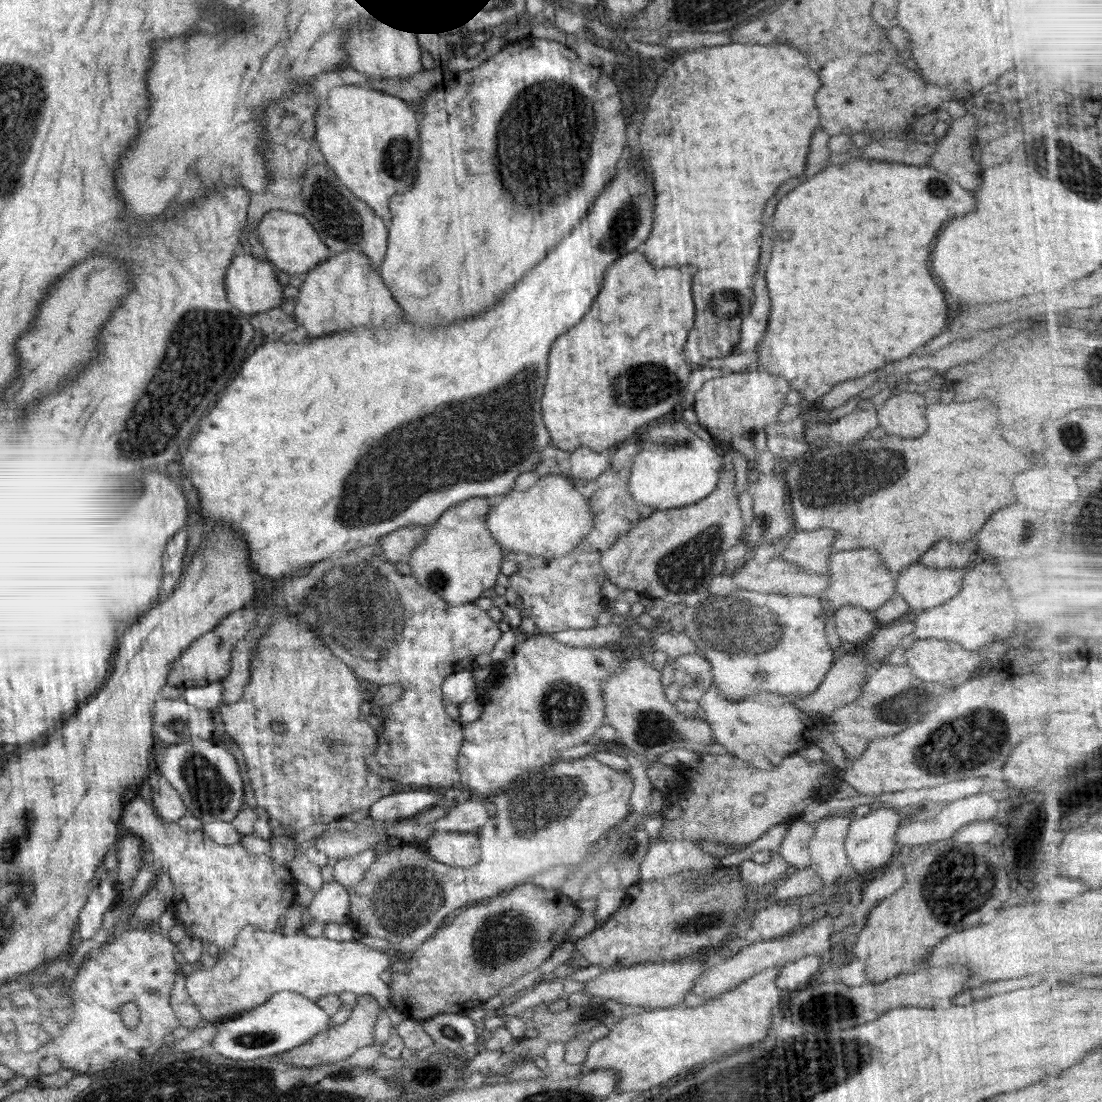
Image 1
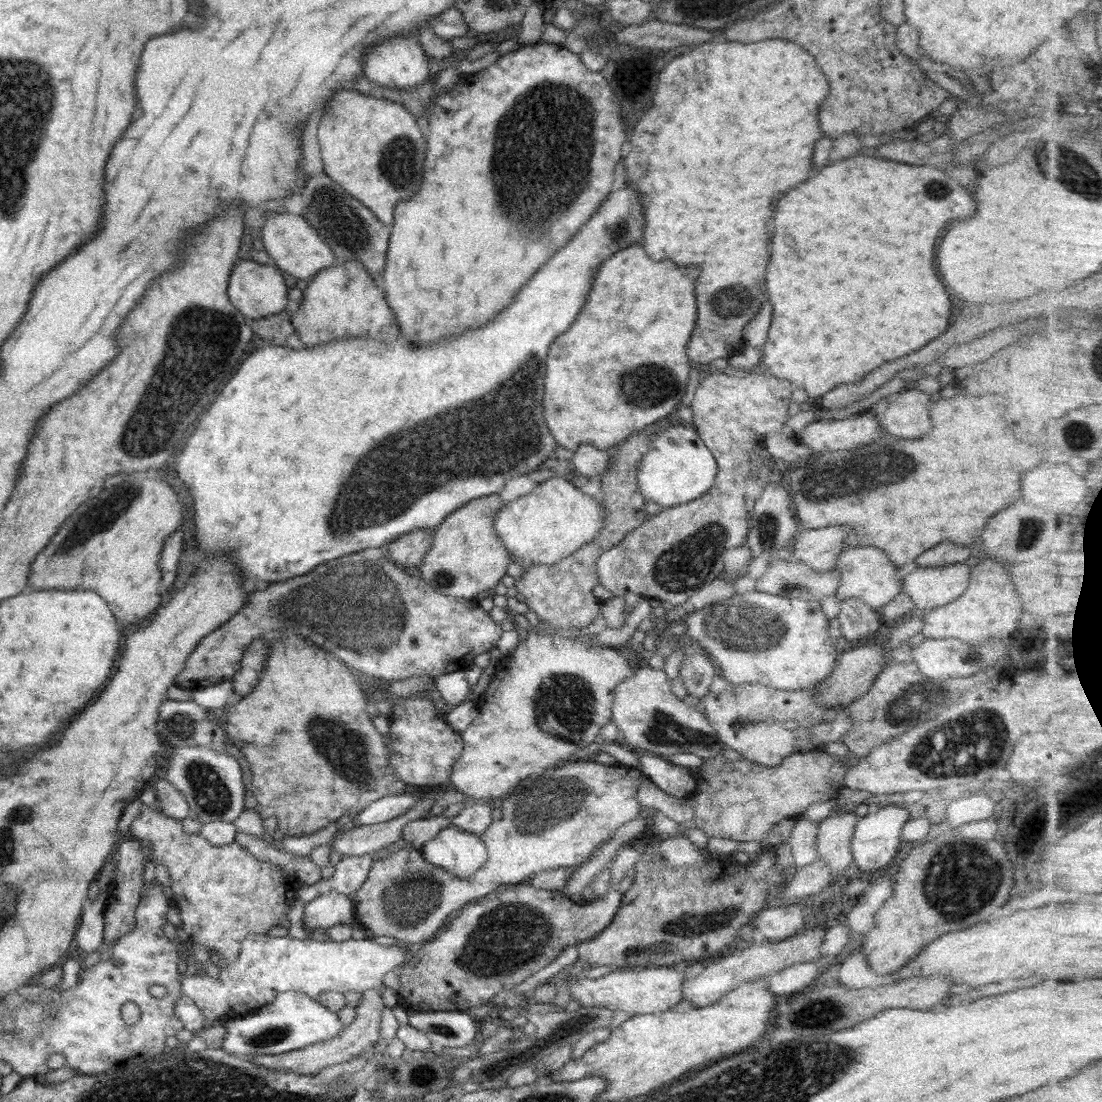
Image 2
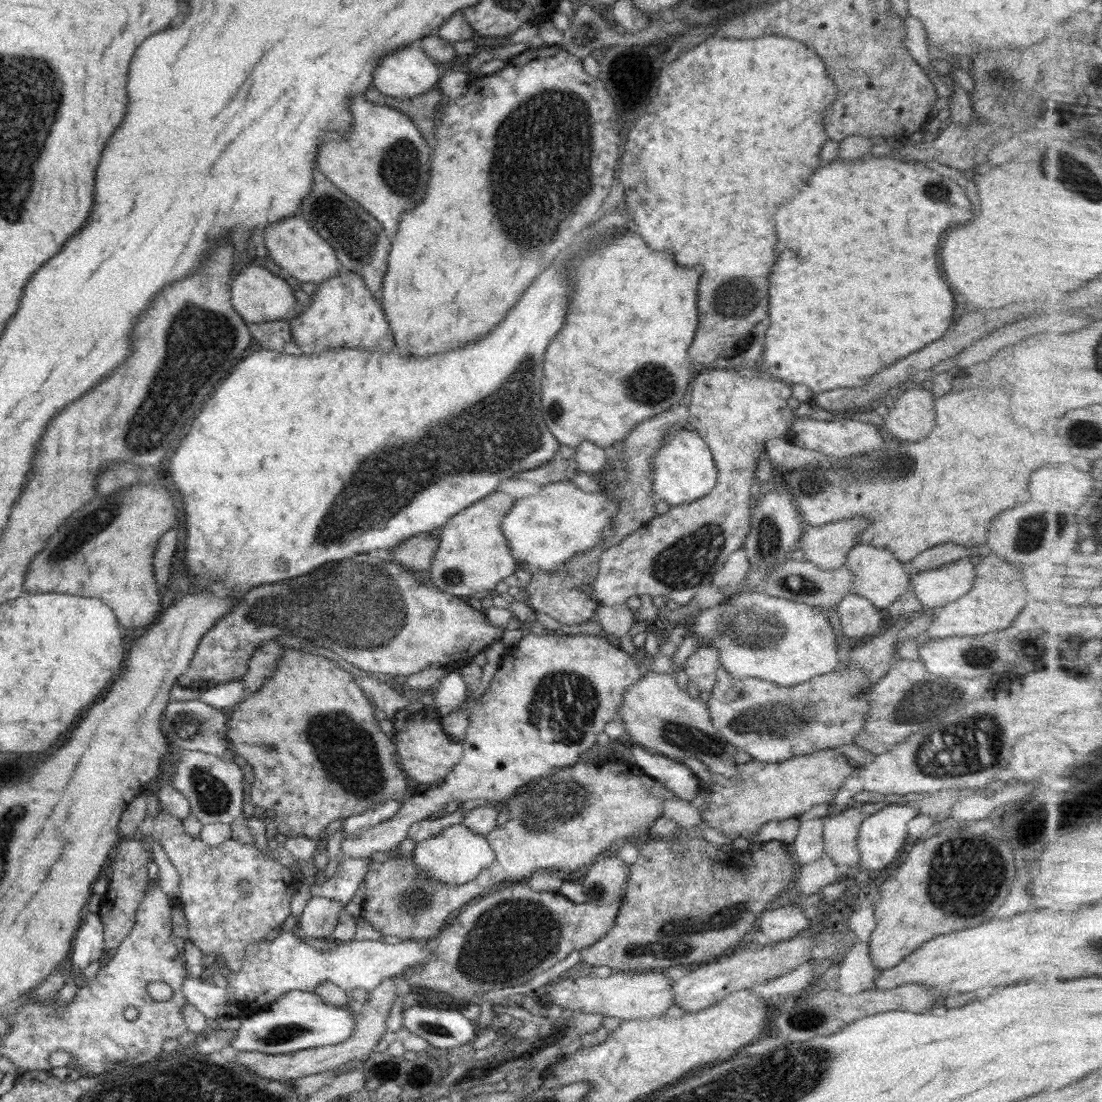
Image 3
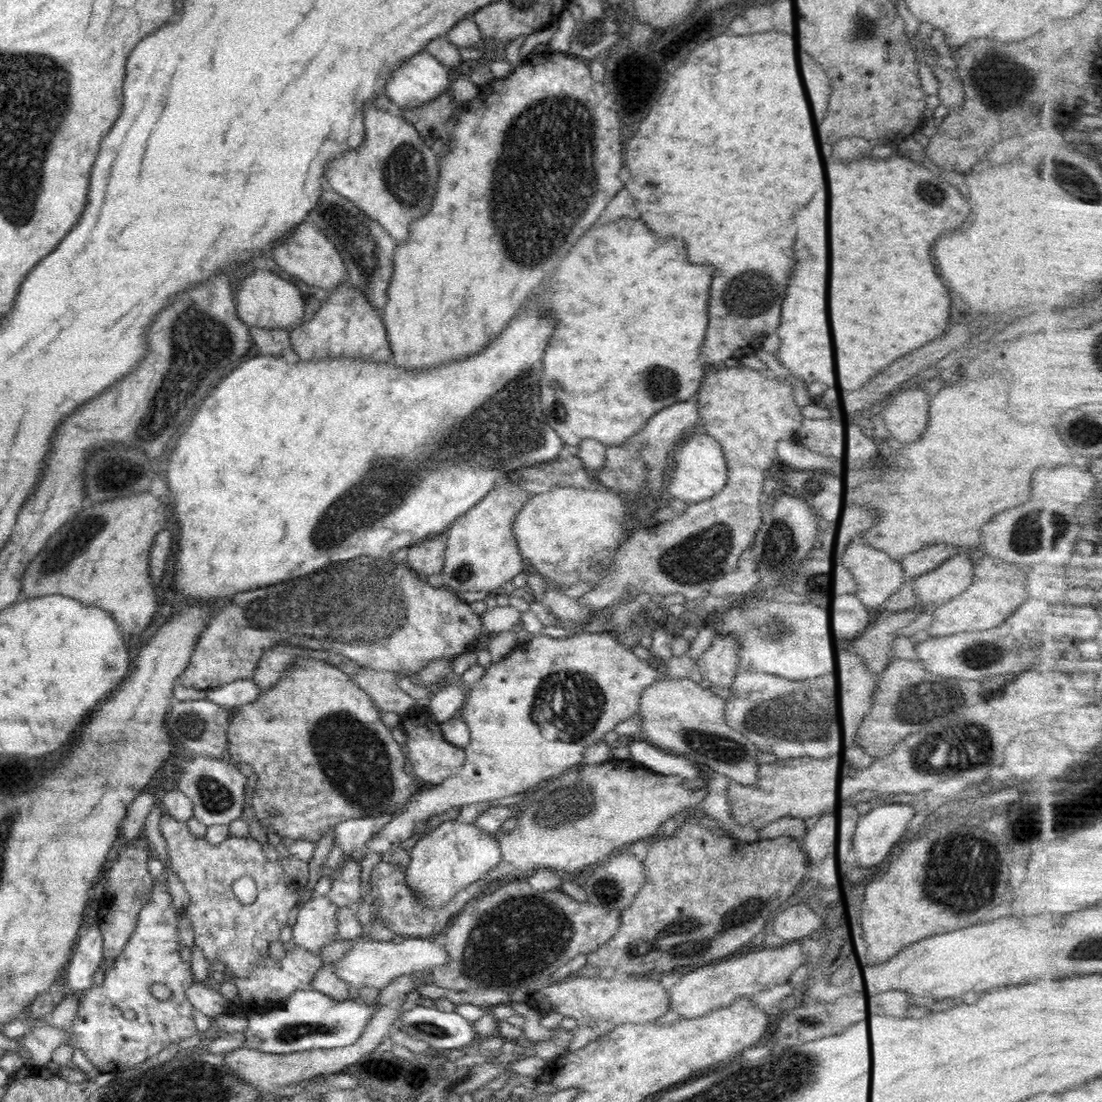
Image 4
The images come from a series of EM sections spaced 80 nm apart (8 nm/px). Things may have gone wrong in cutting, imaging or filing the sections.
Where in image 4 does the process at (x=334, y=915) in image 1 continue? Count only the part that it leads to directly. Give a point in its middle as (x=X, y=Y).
(x=317, y=926)

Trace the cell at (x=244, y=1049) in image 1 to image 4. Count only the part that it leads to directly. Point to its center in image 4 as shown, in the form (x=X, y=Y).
(x=306, y=1021)

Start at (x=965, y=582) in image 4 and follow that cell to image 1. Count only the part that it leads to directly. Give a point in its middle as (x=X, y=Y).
(x=921, y=587)

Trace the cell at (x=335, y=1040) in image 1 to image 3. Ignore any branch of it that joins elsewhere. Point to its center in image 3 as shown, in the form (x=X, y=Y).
(x=371, y=1024)

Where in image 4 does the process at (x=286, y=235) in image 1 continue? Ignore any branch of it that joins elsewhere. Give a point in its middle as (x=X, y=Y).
(x=309, y=255)

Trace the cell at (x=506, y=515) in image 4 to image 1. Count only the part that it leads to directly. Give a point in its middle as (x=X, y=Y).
(x=458, y=559)

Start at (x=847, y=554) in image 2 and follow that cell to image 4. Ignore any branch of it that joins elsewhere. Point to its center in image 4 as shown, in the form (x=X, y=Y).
(x=878, y=577)

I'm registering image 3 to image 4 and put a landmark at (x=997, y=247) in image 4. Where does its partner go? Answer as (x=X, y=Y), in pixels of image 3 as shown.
(x=1002, y=247)

